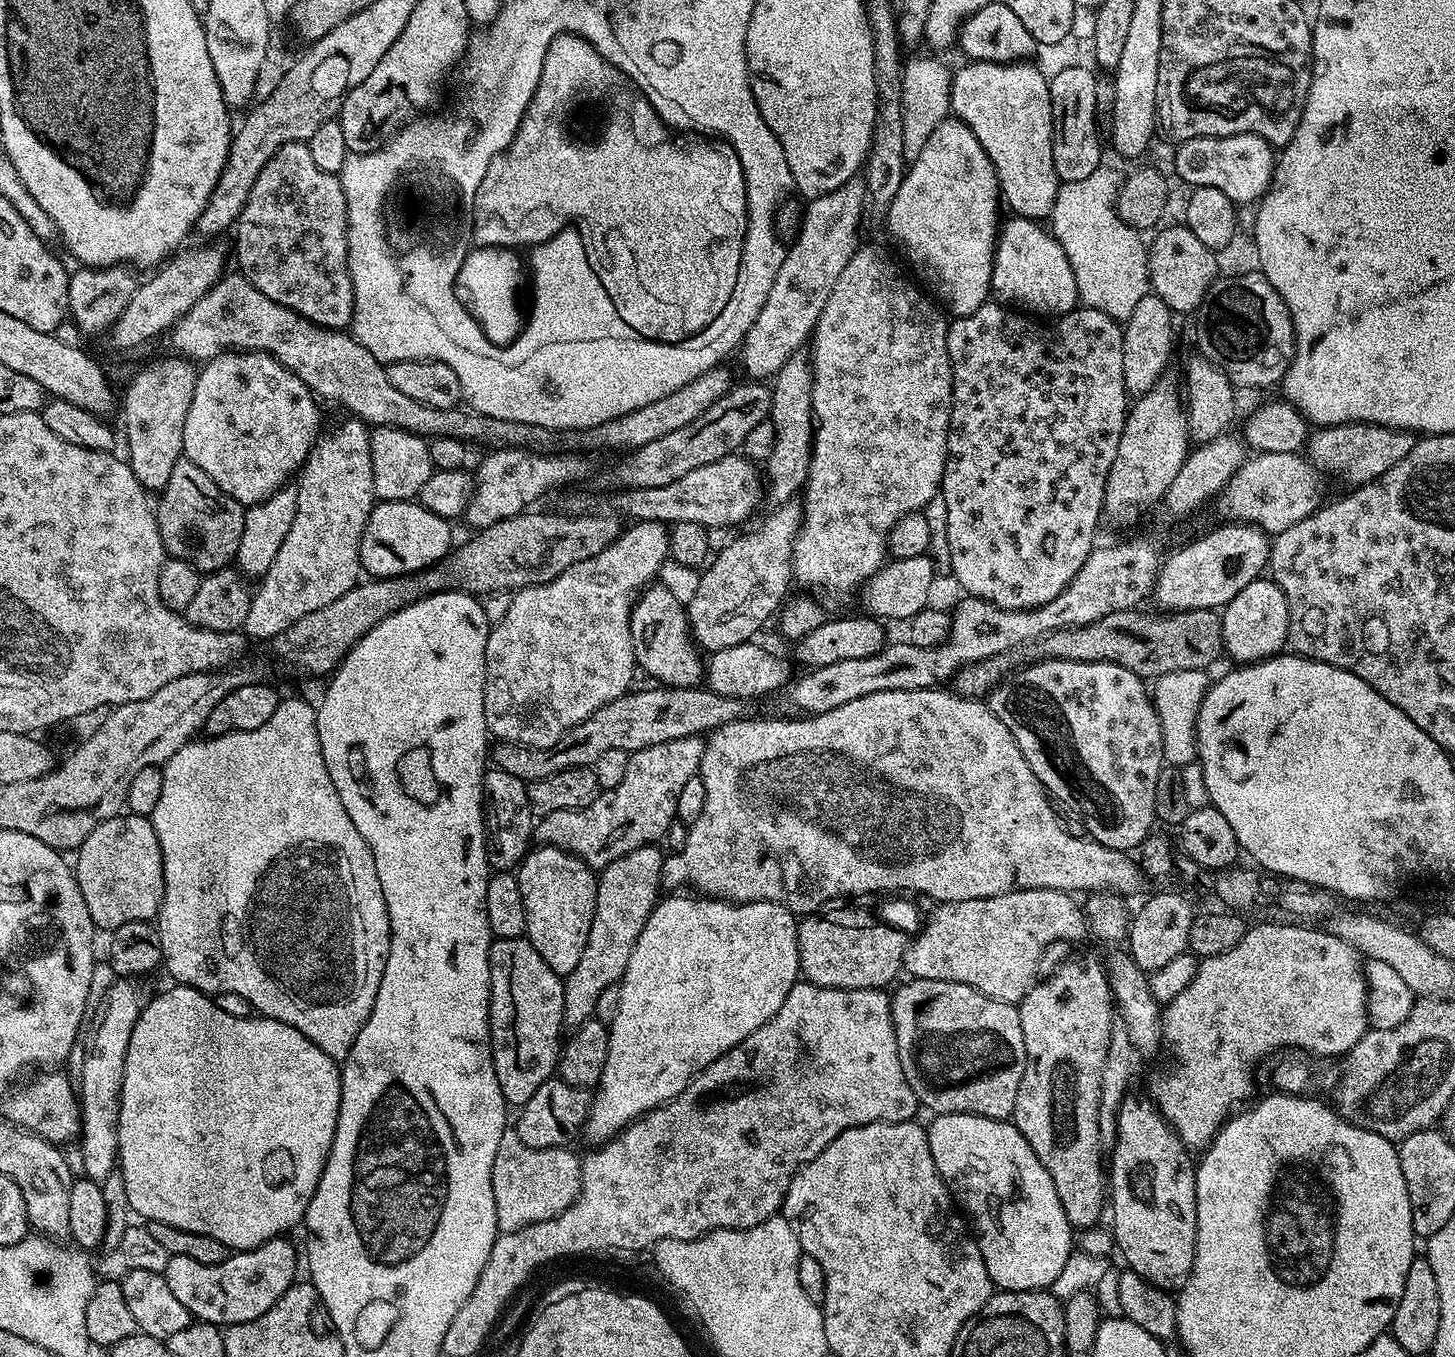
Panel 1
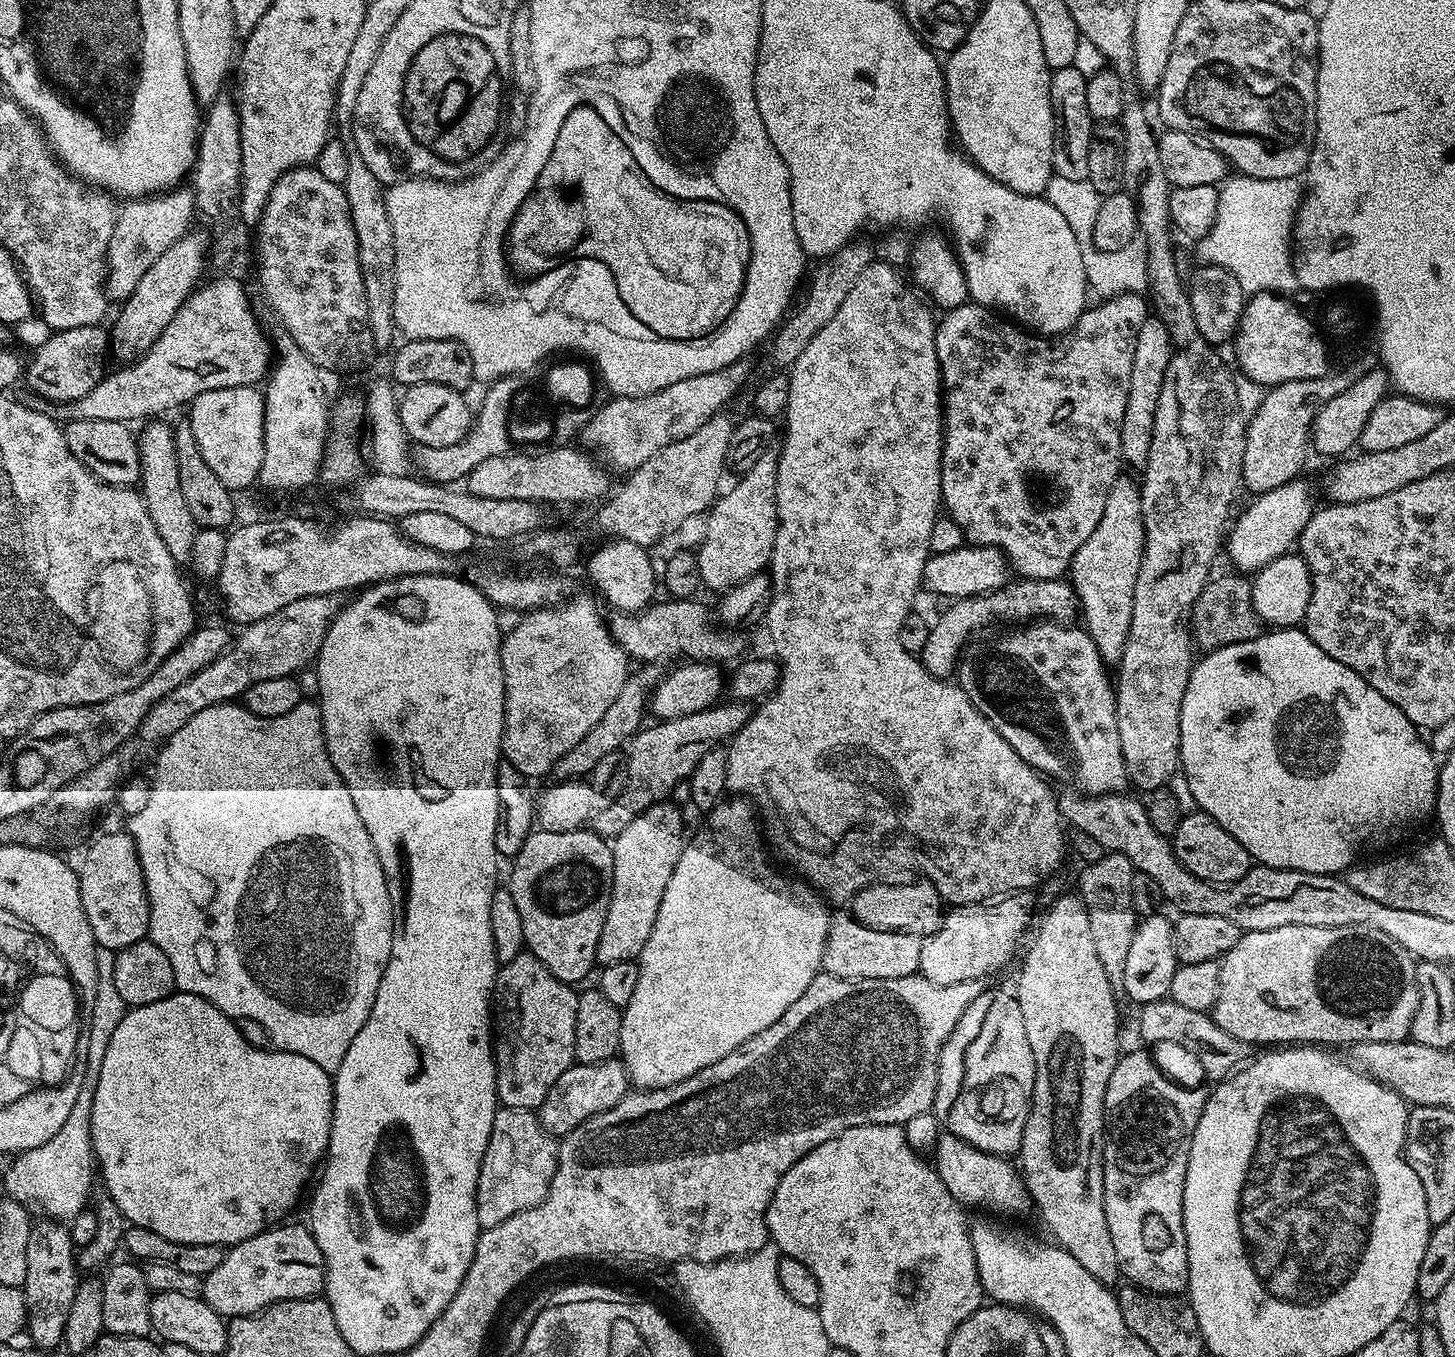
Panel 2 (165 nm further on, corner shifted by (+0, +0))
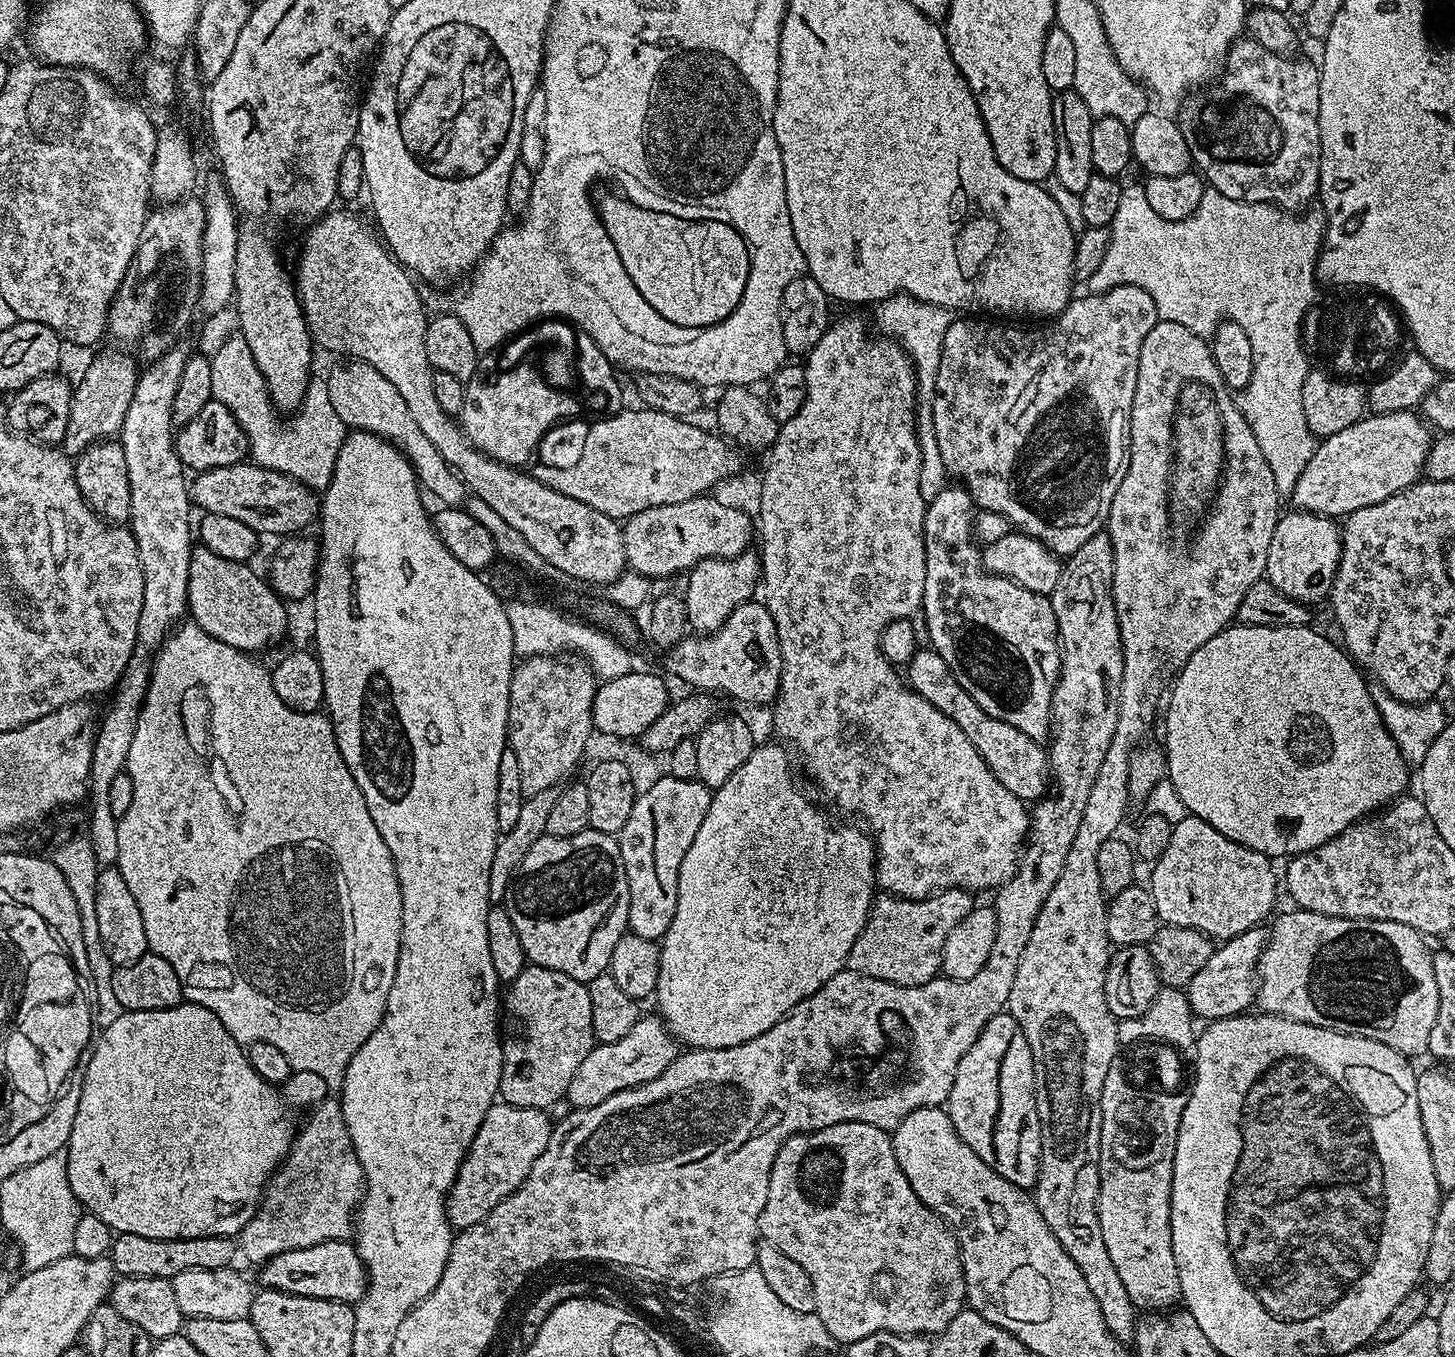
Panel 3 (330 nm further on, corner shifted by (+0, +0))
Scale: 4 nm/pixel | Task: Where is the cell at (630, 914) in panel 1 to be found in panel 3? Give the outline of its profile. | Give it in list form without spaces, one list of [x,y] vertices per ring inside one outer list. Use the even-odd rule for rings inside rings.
[[[669,774],[663,776],[637,795],[634,810],[630,810],[626,826],[622,826],[618,833],[622,862],[626,866],[626,882],[630,882],[628,931],[638,938],[657,942],[664,939],[666,930],[670,930],[670,922],[674,922],[674,910],[678,906],[678,870],[682,870],[682,858],[686,858],[686,850],[690,850],[698,826],[702,826],[702,818],[706,818],[706,810],[710,810],[713,793],[713,789],[700,780],[683,780]]]

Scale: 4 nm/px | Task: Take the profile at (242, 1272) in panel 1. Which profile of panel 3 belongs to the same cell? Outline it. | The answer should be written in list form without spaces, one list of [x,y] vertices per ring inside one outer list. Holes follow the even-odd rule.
[[[348,1240],[318,1242],[318,1246],[306,1246],[302,1250],[288,1250],[270,1258],[259,1269],[261,1289],[273,1288],[306,1298],[326,1298],[343,1304],[355,1305],[364,1297],[368,1286],[368,1273],[358,1258],[355,1247]]]

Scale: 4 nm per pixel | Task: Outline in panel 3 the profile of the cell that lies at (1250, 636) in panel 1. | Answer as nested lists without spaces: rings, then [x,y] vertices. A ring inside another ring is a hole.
[[[1303,510],[1291,511],[1277,524],[1275,521],[1267,538],[1266,579],[1291,600],[1315,606],[1319,600],[1327,601],[1332,591],[1332,583],[1340,565],[1342,528],[1335,519],[1315,516],[1313,512]]]

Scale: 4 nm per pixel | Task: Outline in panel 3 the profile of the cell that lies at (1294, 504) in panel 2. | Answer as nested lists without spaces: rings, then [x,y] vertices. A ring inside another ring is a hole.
[[[1415,411],[1365,415],[1354,426],[1346,426],[1346,430],[1338,430],[1338,434],[1330,434],[1317,443],[1306,470],[1302,470],[1302,478],[1294,486],[1291,503],[1296,503],[1293,505],[1297,509],[1329,518],[1343,518],[1354,510],[1362,510],[1362,506],[1374,506],[1374,502],[1382,502],[1421,479],[1433,439],[1429,425]]]

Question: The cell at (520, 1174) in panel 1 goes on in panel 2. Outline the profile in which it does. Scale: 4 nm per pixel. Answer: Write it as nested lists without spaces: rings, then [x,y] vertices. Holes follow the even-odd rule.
[[[497,1107],[490,1142],[486,1142],[486,1154],[482,1154],[478,1170],[476,1213],[481,1229],[498,1226],[498,1222],[540,1205],[554,1178],[557,1151],[557,1141],[541,1128],[535,1111]]]

